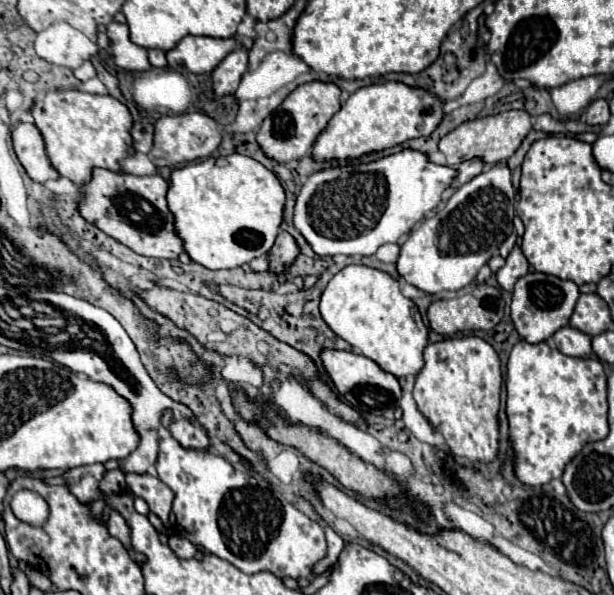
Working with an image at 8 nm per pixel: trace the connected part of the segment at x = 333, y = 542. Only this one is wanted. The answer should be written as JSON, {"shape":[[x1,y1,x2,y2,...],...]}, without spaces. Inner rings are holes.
{"shape":[[316,516,316,520,318,520,318,524,324,528,324,532,326,532,328,549,326,556,314,566,313,572,315,576,318,576,336,562,340,552,344,548,344,540,342,540,342,538,340,538,340,536,338,536,338,534,336,534,336,532,334,532,320,516]]}

